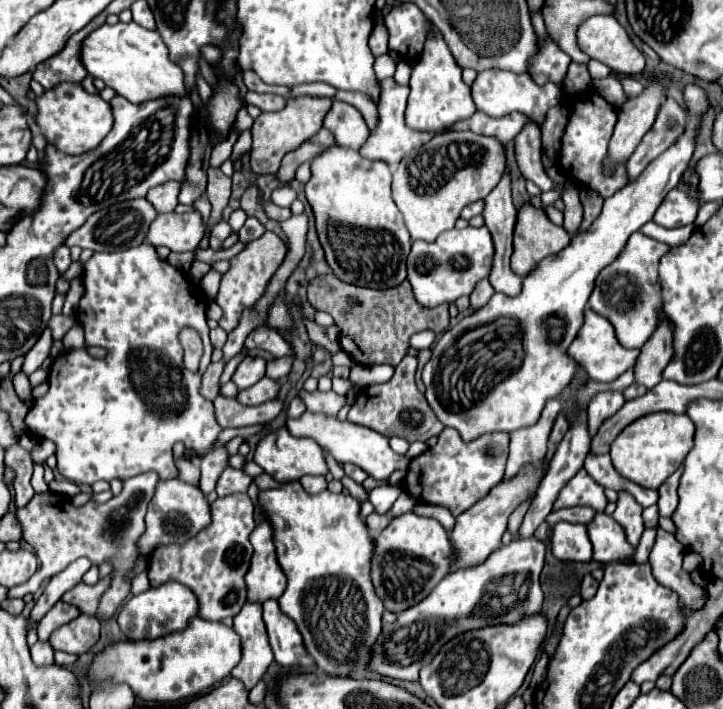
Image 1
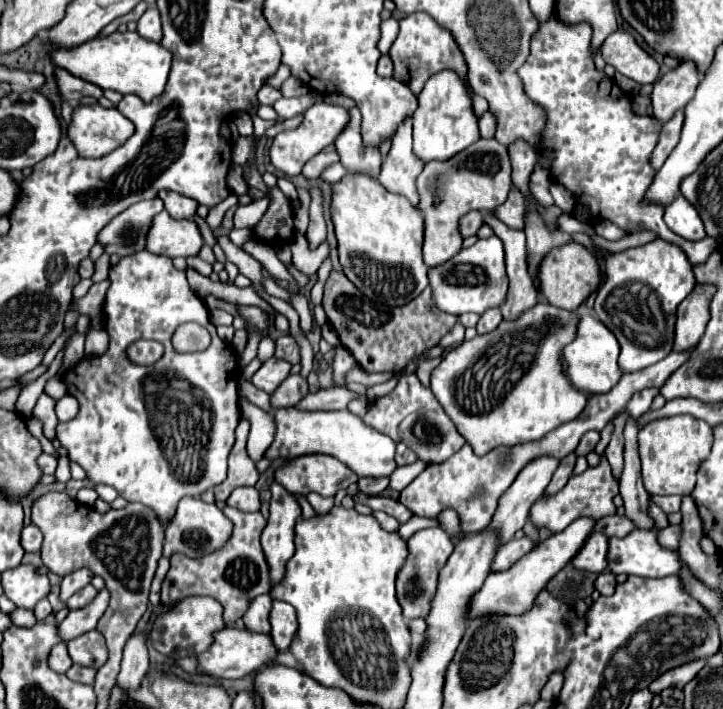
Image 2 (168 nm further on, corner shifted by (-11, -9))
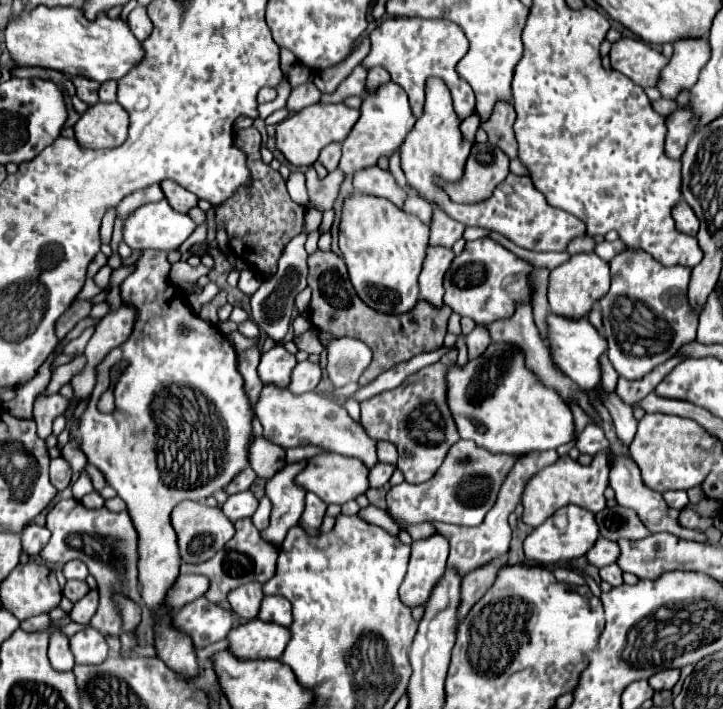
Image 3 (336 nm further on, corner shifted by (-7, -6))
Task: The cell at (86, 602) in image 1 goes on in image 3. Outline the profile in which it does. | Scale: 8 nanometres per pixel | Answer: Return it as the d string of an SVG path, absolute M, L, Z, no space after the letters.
M67 580L65 588L63 588L63 596L67 596L71 602L81 600L87 592L89 592L89 586L85 580Z

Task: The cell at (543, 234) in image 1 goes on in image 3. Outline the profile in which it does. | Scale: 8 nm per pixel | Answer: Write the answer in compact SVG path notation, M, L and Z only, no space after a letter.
M577 254L567 264L551 270L549 304L551 310L563 318L587 318L593 304L599 302L609 288L609 262L597 254Z

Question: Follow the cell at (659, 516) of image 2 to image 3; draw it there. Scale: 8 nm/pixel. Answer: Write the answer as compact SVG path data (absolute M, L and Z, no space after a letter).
M615 454L615 462L611 466L611 476L609 476L609 484L611 488L615 490L615 500L619 506L625 506L625 508L631 508L639 514L639 518L643 520L643 524L651 530L651 532L669 532L669 534L675 534L683 540L693 540L693 542L707 542L705 538L705 532L701 530L689 530L689 528L683 528L679 526L679 510L675 508L669 508L667 502L663 500L663 496L651 488L647 488L641 480L641 472L639 468L633 464L631 458L625 458L625 456L619 456Z

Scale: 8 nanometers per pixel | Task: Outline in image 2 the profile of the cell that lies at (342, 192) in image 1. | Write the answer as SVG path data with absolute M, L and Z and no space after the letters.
M347 173L331 187L331 221L343 273L369 299L399 307L413 301L429 285L427 265L421 259L421 213L401 195L391 195L371 175Z

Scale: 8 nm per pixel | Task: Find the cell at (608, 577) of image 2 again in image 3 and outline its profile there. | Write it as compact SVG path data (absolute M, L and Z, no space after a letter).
M609 564L609 566L601 568L599 574L601 574L601 580L609 582L611 586L621 586L623 584L623 572L617 564Z

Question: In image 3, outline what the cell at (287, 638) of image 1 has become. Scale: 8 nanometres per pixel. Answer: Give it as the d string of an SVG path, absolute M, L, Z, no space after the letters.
M265 596L259 608L259 618L265 622L277 622L281 626L291 626L291 602L281 596Z

